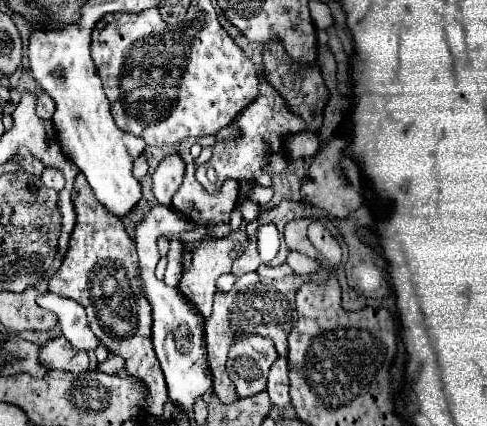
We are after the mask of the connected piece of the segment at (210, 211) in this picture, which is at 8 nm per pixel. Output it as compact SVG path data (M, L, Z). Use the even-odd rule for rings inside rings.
M203 136L201 138L188 137L185 142L179 144L178 153L187 164L185 168L185 180L177 194L173 196L173 208L179 212L197 210L201 214L201 220L209 226L213 224L229 224L229 216L235 208L235 202L239 198L239 182L227 180L221 186L221 194L209 194L195 178L195 162L191 156L190 149L194 144L205 144L213 146L216 142L214 136Z

